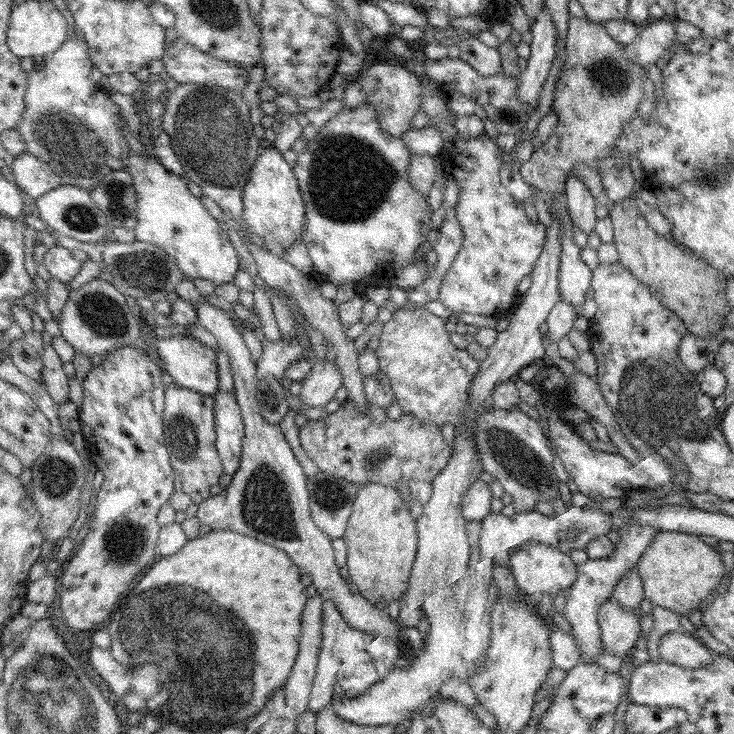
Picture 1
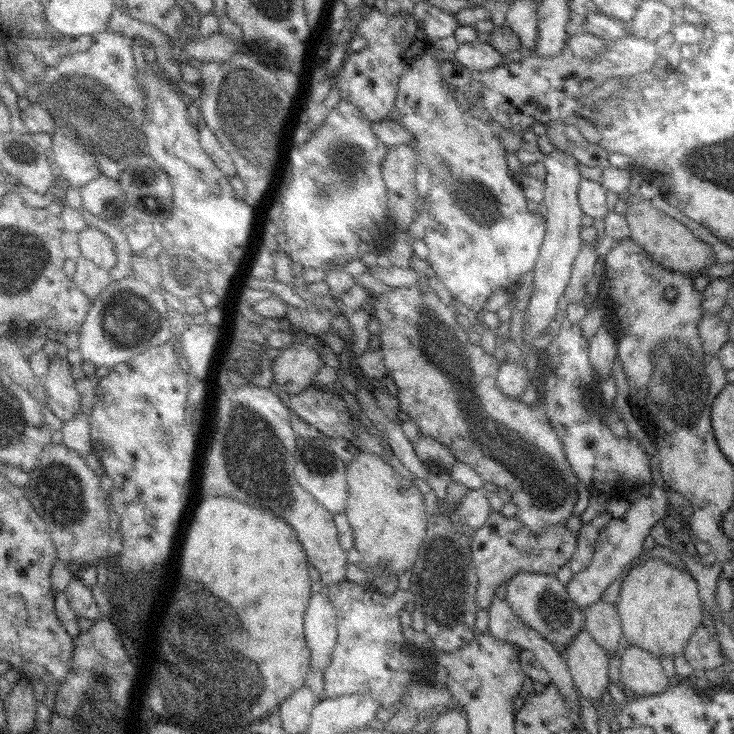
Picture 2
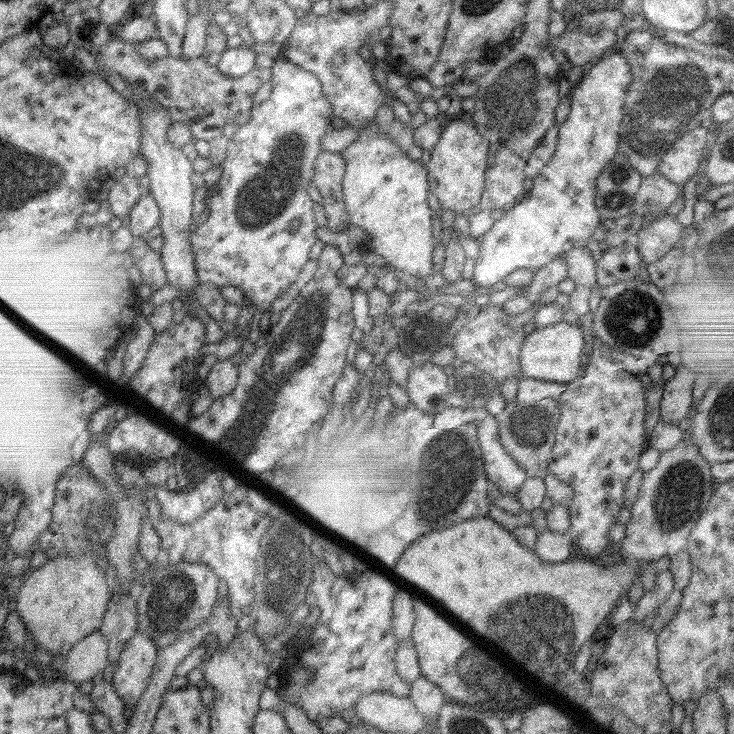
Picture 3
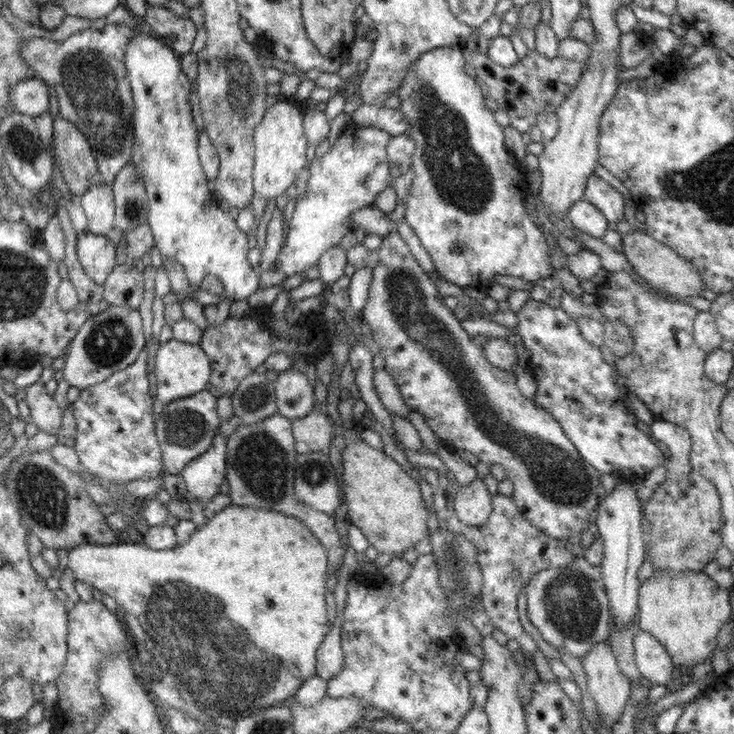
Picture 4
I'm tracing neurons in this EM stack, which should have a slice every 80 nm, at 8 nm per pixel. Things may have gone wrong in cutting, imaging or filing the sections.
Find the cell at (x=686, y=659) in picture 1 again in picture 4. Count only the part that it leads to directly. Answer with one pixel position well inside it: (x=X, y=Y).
(x=652, y=659)

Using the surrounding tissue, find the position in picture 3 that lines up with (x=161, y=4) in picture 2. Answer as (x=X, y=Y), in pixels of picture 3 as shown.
(x=594, y=0)

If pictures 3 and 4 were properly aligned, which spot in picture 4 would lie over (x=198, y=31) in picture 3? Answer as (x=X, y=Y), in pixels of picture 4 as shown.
(x=536, y=24)

